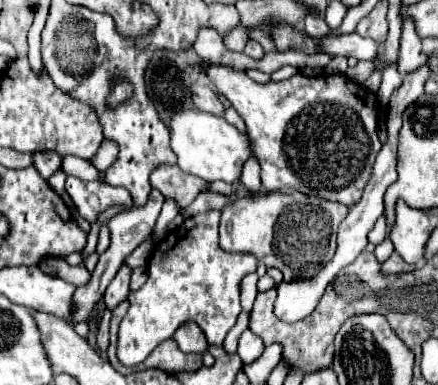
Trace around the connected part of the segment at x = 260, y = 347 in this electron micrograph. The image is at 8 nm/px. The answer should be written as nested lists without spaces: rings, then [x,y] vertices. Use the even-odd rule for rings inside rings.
[[[243,331],[243,335],[239,337],[239,349],[237,349],[237,355],[241,353],[241,361],[243,365],[249,365],[253,363],[255,359],[261,357],[261,353],[265,351],[265,345],[261,341],[261,337],[257,337],[253,331]]]

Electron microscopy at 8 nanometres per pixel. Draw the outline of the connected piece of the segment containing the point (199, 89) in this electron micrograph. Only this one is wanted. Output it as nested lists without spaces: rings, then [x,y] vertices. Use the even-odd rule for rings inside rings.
[[[195,83],[191,87],[191,95],[193,95],[193,103],[199,111],[203,113],[211,113],[211,115],[223,115],[225,113],[225,107],[223,103],[219,101],[217,93],[205,85],[205,83]]]

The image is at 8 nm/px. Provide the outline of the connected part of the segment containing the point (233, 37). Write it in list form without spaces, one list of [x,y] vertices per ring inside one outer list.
[[[237,27],[237,29],[233,29],[233,31],[223,39],[223,45],[225,45],[229,51],[243,51],[247,39],[249,39],[249,37],[243,33],[243,27]]]

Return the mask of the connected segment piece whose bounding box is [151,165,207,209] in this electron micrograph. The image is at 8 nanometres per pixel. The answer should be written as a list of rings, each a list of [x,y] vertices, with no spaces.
[[[161,165],[151,173],[153,189],[159,189],[167,199],[173,199],[179,209],[193,203],[193,199],[207,185],[199,177],[181,171],[177,165]]]

